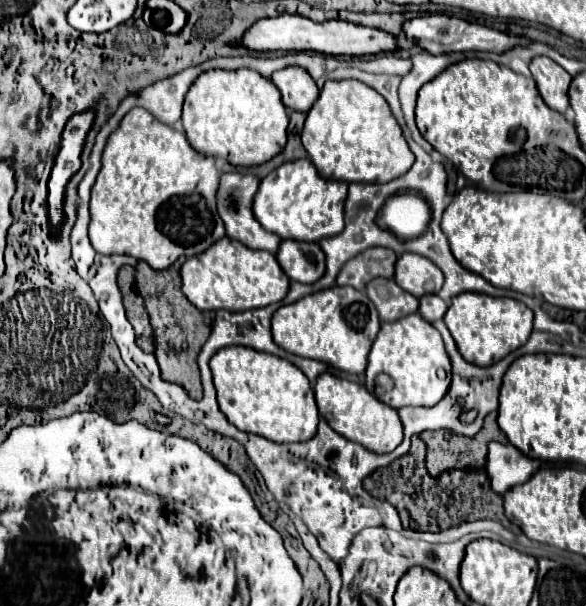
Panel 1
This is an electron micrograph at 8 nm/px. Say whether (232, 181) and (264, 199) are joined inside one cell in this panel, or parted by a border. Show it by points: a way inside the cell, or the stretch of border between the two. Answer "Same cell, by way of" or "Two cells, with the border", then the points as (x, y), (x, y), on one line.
Two cells, with the border (260, 179), (259, 189), (253, 200), (253, 214), (257, 222), (267, 232), (276, 234), (282, 240)

